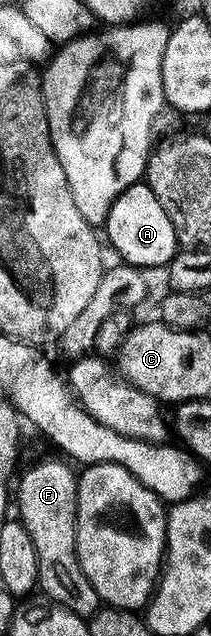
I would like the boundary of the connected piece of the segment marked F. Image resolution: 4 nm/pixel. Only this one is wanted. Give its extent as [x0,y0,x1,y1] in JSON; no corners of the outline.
[16,461,100,619]

